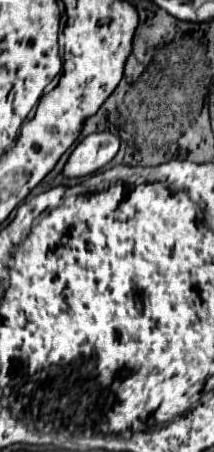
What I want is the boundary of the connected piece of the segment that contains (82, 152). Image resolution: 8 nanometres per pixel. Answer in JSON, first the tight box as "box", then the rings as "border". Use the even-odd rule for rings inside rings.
{"box":[62,133,120,177],"border":[[[92,133],[84,137],[72,155],[68,157],[62,175],[64,177],[86,177],[102,169],[118,153],[120,139],[112,133]]]}

